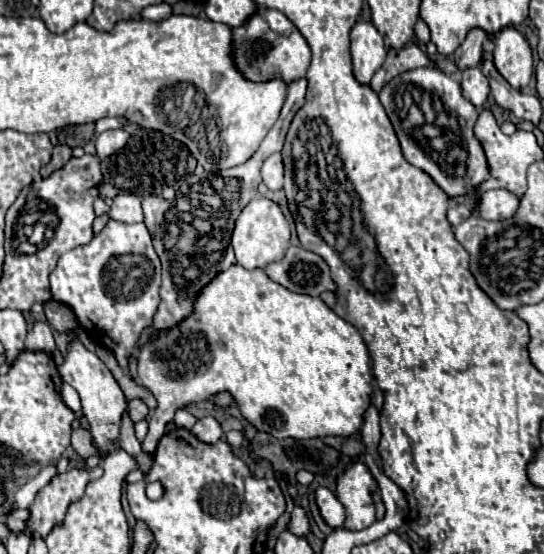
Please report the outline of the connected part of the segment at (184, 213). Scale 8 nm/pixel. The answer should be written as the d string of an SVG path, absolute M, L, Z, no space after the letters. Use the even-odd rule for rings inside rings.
M304 77L288 85L288 97L278 121L264 137L258 151L246 163L226 171L192 175L188 183L176 191L176 199L172 203L154 195L142 201L144 223L152 235L154 249L162 261L162 301L158 313L154 315L154 329L174 327L184 317L192 315L192 301L196 293L204 285L208 285L216 273L226 271L230 265L236 263L230 245L230 235L236 217L254 197L258 197L258 185L262 183L260 167L266 161L266 157L270 157L276 151L282 151L290 121L306 103L306 87L308 81Z

